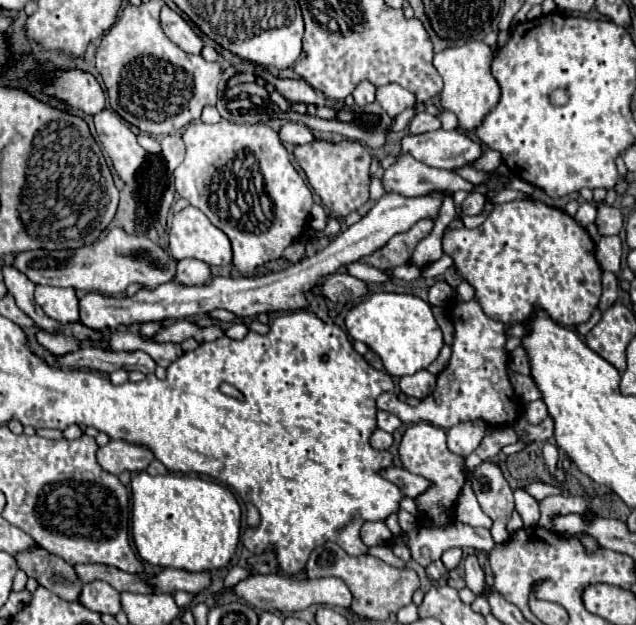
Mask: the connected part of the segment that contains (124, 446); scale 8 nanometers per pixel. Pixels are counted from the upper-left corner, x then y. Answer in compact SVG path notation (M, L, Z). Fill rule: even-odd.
M111 440L107 446L99 448L99 452L97 452L97 460L99 460L101 468L111 474L117 474L117 476L123 470L141 472L151 464L153 458L155 456L147 446L131 444L127 440Z

